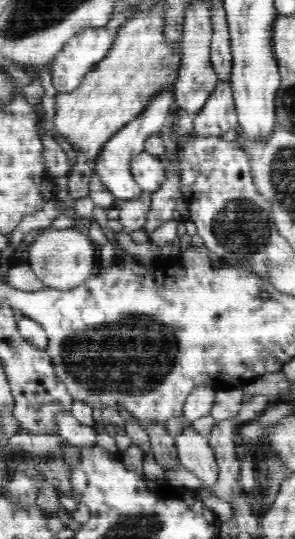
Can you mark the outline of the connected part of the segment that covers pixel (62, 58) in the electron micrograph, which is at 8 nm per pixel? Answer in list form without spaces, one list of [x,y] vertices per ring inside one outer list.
[[[106,27],[87,28],[83,32],[77,33],[71,40],[67,40],[50,62],[50,78],[56,92],[73,92],[73,89],[81,84],[84,76],[106,56],[115,36],[117,36],[117,31],[109,30]]]

